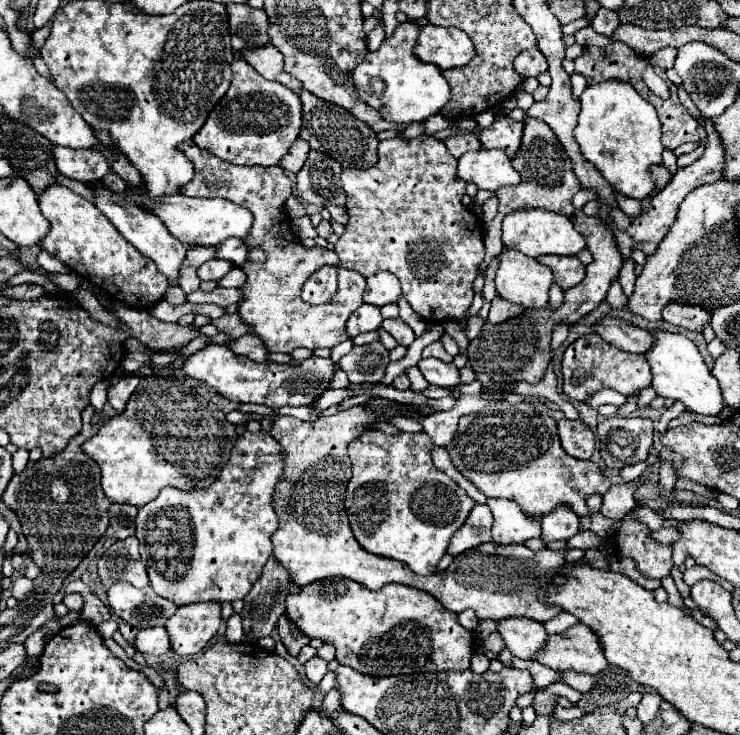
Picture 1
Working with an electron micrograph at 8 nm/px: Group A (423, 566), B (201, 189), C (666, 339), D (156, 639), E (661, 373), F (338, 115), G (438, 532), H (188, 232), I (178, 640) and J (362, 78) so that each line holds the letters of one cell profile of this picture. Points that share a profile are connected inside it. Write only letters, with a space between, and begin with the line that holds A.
A G
B
C E
D
F
H
I
J

